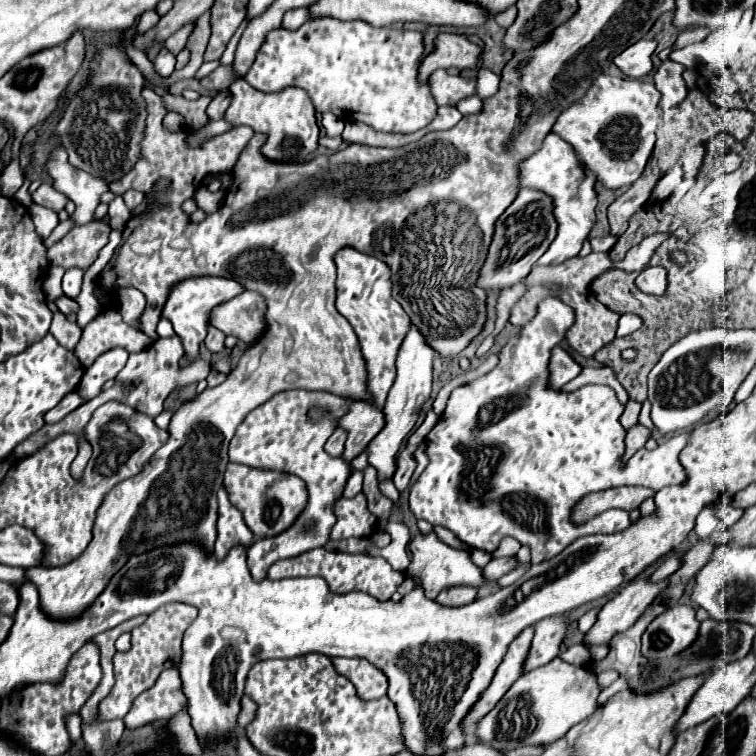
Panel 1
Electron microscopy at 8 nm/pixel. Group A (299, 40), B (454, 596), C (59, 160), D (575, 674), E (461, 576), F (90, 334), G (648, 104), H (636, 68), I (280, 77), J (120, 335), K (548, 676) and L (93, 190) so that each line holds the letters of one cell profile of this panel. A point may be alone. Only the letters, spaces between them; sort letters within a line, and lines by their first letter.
A I
B
C L
D K
E
F J
G
H

